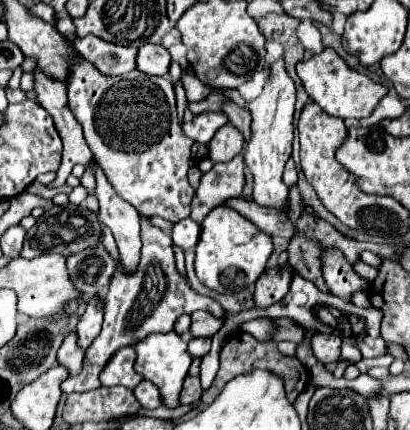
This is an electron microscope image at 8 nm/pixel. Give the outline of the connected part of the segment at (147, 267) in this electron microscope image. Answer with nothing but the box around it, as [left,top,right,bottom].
[62,217,226,393]

